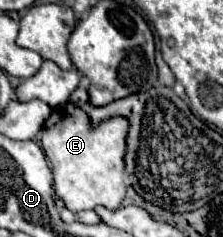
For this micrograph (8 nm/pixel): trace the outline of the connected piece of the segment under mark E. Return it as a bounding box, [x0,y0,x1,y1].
[43,103,129,213]

